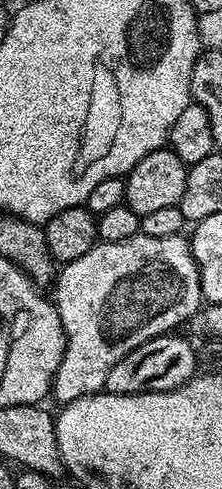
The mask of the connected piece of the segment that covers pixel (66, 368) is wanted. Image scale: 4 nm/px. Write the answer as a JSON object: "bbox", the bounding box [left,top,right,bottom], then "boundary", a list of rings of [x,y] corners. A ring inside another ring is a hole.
{"bbox":[51,235,202,405],"boundary":[[[183,235],[170,238],[135,236],[126,242],[97,242],[82,258],[63,265],[54,281],[54,303],[62,318],[66,346],[64,357],[52,379],[51,395],[60,399],[61,405],[69,404],[83,396],[104,391],[106,374],[126,354],[142,346],[155,336],[171,333],[202,307],[200,271],[192,257],[192,245]]]}

